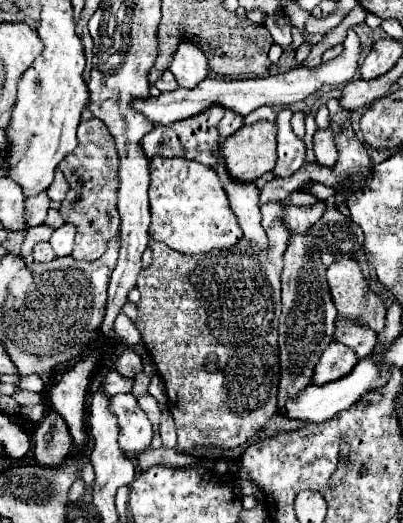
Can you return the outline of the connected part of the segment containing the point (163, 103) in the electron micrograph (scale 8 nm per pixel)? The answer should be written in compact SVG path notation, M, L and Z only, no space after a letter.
M354 30L348 32L346 40L344 40L344 50L340 56L336 56L330 62L322 62L316 68L304 68L304 66L296 66L294 70L286 72L286 74L276 74L276 76L268 76L268 78L252 78L252 80L216 80L216 78L206 78L198 88L194 90L186 90L186 88L178 88L174 92L166 92L160 94L158 98L150 98L146 100L146 104L134 104L134 108L142 108L142 112L146 112L148 120L154 120L154 124L172 124L178 120L186 120L190 116L196 116L204 110L208 110L210 106L222 106L226 110L234 110L240 116L250 114L252 110L260 108L260 106L288 106L294 102L304 100L306 96L318 92L322 86L340 86L352 80L356 68L358 68L358 60L362 54L362 46L360 40L356 36Z

